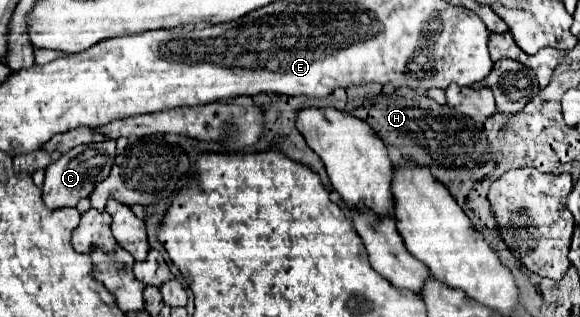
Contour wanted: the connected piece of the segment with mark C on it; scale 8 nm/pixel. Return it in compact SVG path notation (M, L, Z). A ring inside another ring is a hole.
M115 140L91 142L83 146L75 146L71 152L63 154L59 160L51 162L45 168L45 184L43 184L43 202L49 208L75 206L81 198L89 196L97 182L105 180L115 162Z

